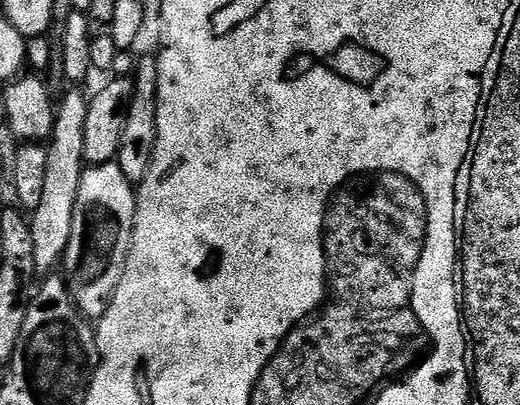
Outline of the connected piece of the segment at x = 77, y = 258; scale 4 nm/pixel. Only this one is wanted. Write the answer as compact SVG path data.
M117 161L105 162L99 166L87 165L80 176L80 196L76 198L76 212L72 216L72 240L68 240L68 248L64 259L64 277L70 289L72 300L78 310L91 320L97 320L108 312L112 296L120 284L120 276L124 276L124 268L130 251L130 241L134 230L133 215L138 207L135 183L124 176Z

